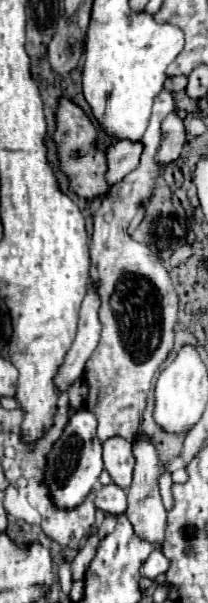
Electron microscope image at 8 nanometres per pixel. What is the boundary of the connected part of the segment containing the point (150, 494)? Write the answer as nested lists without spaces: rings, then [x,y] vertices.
[[[138,436],[136,442],[132,444],[134,456],[136,456],[136,468],[134,468],[134,480],[132,486],[128,488],[128,510],[126,516],[130,520],[130,524],[134,526],[136,536],[140,536],[142,540],[150,542],[150,544],[164,544],[164,534],[166,534],[166,510],[162,506],[162,498],[158,492],[158,454],[154,450],[154,446],[148,442],[146,436]]]

